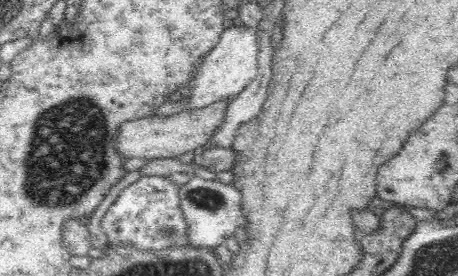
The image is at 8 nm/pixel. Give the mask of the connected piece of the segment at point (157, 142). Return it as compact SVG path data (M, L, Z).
M220 100L202 109L182 110L170 116L143 117L130 120L120 125L117 149L126 159L146 158L148 160L178 157L199 147L206 147L214 131L224 123L224 115L228 111L230 100Z

